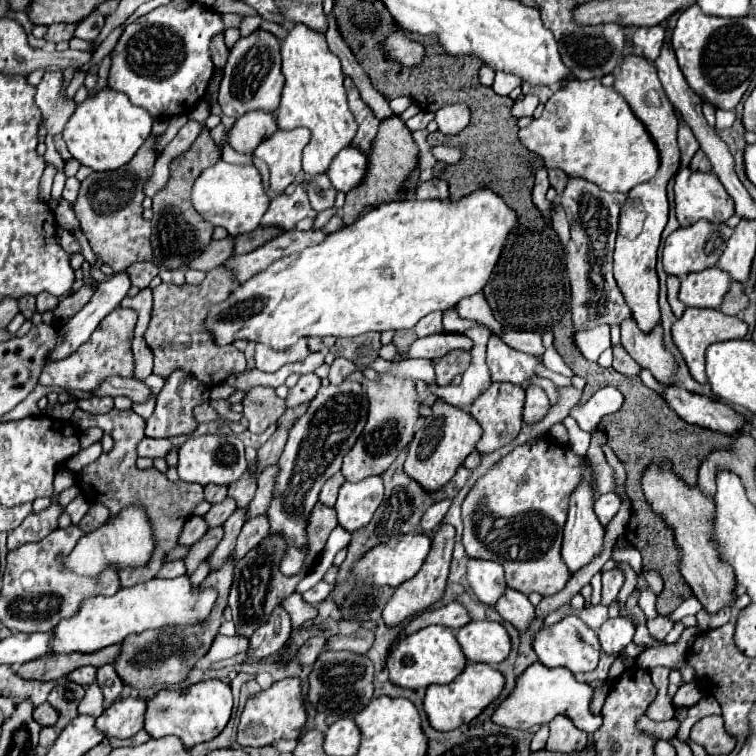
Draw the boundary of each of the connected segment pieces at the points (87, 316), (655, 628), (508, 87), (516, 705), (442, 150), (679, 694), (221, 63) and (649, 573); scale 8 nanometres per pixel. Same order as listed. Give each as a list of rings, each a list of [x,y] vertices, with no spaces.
[[[121,270],[113,274],[109,280],[101,282],[97,286],[97,292],[93,298],[69,320],[65,322],[65,330],[61,330],[61,342],[57,342],[57,350],[49,354],[49,360],[61,360],[75,352],[99,326],[99,322],[119,306],[119,302],[125,298],[129,290],[129,274],[127,270]]]
[[[658,616],[657,620],[647,620],[647,628],[649,634],[658,641],[662,641],[669,634],[673,627],[673,624],[667,618]]]
[[[497,72],[495,74],[495,82],[493,82],[493,90],[497,92],[497,94],[501,94],[501,96],[507,96],[515,86],[519,86],[521,84],[521,80],[517,78],[517,76],[505,76],[505,74],[501,74],[501,72]]]
[[[533,662],[517,678],[513,692],[493,710],[491,720],[499,726],[527,730],[535,724],[539,724],[539,726],[549,724],[557,714],[565,714],[565,716],[573,718],[573,724],[577,724],[577,728],[581,728],[587,734],[593,734],[603,724],[603,718],[593,716],[589,712],[591,694],[593,694],[593,688],[585,682],[579,682],[567,668],[563,668],[563,666],[549,668],[549,666],[543,666],[541,662]]]
[[[434,146],[432,152],[437,161],[456,164],[463,156],[461,148],[448,146]]]
[[[696,682],[688,683],[688,686],[681,686],[673,697],[674,706],[693,706],[703,694]]]
[[[220,33],[212,38],[210,51],[215,67],[223,73],[229,55],[229,51],[224,42],[224,33]]]
[[[643,570],[641,576],[647,582],[647,586],[653,590],[655,596],[661,594],[661,590],[663,590],[663,578],[661,578],[661,574],[657,574],[655,570]]]

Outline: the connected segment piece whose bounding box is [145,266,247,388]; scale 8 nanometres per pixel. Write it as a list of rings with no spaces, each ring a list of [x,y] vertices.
[[[219,266],[207,272],[205,280],[199,286],[175,286],[161,282],[157,288],[153,288],[153,314],[145,332],[145,340],[155,354],[155,374],[169,376],[175,368],[183,368],[211,388],[213,384],[225,380],[229,374],[243,372],[247,368],[245,354],[231,344],[217,346],[213,334],[205,326],[209,308],[227,300],[235,286],[239,286],[235,272],[227,266]]]

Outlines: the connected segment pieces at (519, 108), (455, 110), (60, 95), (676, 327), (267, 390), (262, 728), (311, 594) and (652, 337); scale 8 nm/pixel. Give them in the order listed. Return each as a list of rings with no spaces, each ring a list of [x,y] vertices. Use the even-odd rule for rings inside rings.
[[[525,96],[523,100],[516,100],[514,102],[511,114],[518,119],[523,118],[523,116],[533,116],[533,112],[535,112],[537,104],[539,104],[537,96]]]
[[[451,104],[435,112],[435,122],[441,134],[459,134],[469,124],[469,108],[465,104]]]
[[[51,70],[45,72],[41,84],[37,86],[35,102],[43,114],[43,126],[47,131],[45,144],[47,149],[44,159],[47,164],[55,166],[57,170],[65,168],[65,162],[53,147],[53,136],[63,130],[65,124],[77,108],[75,100],[67,98],[63,89],[63,72],[61,70]]]
[[[687,308],[683,312],[683,316],[671,328],[673,344],[677,346],[683,360],[687,362],[691,376],[699,384],[707,382],[707,376],[705,376],[705,350],[707,350],[707,346],[713,344],[713,342],[719,342],[719,340],[745,338],[745,334],[747,334],[747,324],[741,318],[727,316],[721,310],[713,310],[713,308]]]
[[[255,386],[247,390],[241,406],[243,416],[249,420],[249,430],[255,434],[261,434],[267,426],[275,424],[287,410],[285,400],[279,398],[271,386]]]
[[[285,678],[281,682],[275,682],[271,688],[253,694],[247,700],[239,720],[237,744],[239,746],[269,746],[277,740],[297,740],[305,720],[307,716],[303,708],[301,682],[297,678]]]
[[[317,584],[317,586],[313,586],[311,590],[307,590],[307,592],[303,594],[303,598],[305,598],[307,602],[311,602],[311,604],[317,604],[317,602],[325,600],[327,596],[331,596],[335,588],[337,588],[337,584]]]
[[[629,316],[621,322],[621,344],[627,348],[631,358],[649,368],[657,382],[673,384],[675,382],[675,358],[663,350],[663,328],[657,324],[653,330],[637,330],[637,322]]]

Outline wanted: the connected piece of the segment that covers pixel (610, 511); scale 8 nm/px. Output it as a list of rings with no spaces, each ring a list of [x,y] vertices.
[[[615,492],[609,494],[601,494],[595,502],[595,510],[597,510],[597,518],[603,522],[603,526],[619,512],[621,508],[621,498]]]

